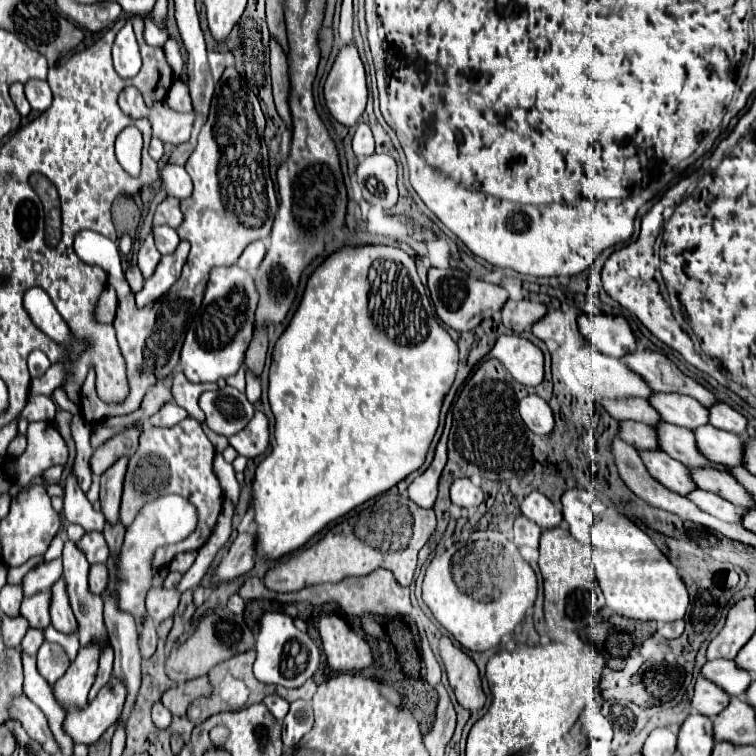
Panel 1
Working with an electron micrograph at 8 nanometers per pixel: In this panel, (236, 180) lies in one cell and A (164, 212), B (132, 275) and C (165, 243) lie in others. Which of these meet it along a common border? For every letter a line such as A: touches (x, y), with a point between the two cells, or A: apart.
A: touches (180, 222)
B: touches (128, 281)
C: touches (177, 234)

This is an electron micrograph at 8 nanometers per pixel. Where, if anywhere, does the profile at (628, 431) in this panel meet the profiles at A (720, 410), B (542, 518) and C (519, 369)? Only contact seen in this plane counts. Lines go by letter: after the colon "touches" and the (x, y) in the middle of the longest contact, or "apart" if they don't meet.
A: apart
B: apart
C: apart

